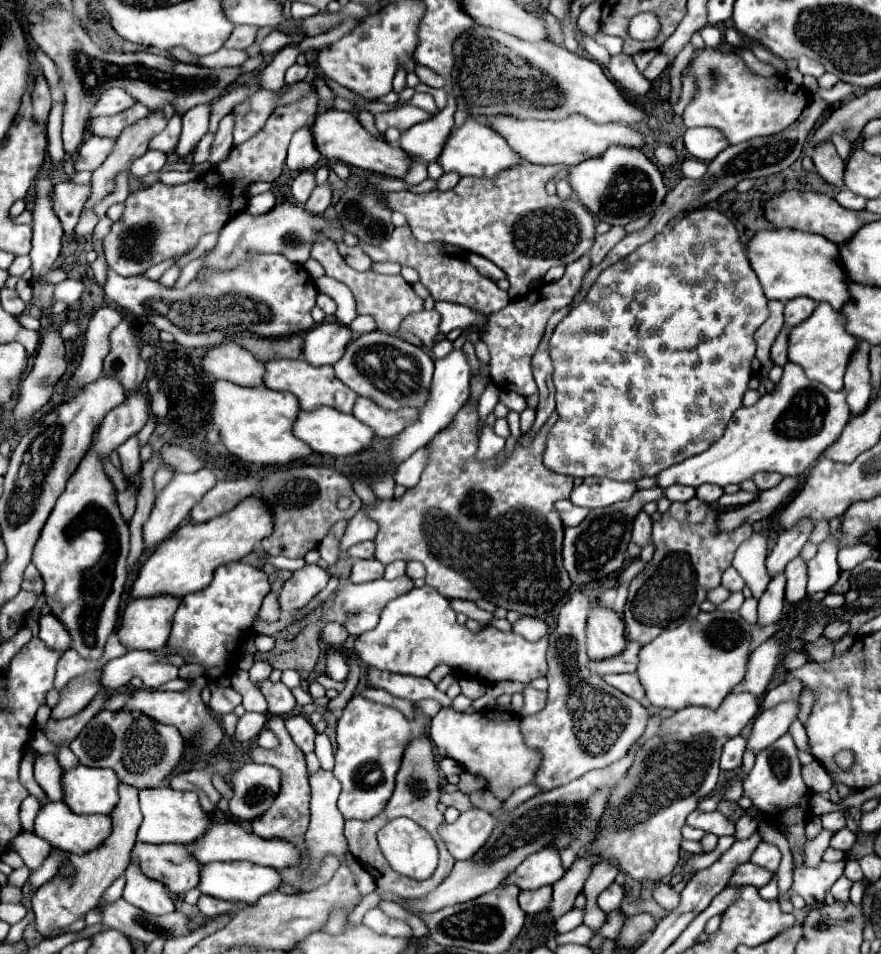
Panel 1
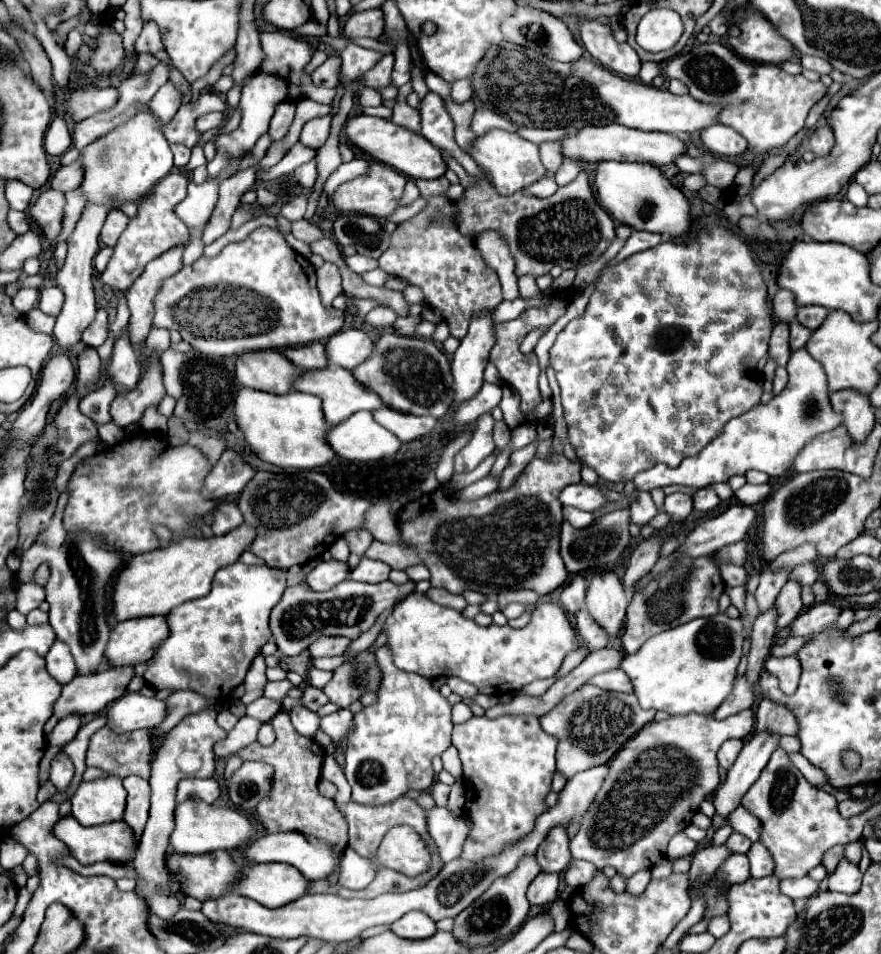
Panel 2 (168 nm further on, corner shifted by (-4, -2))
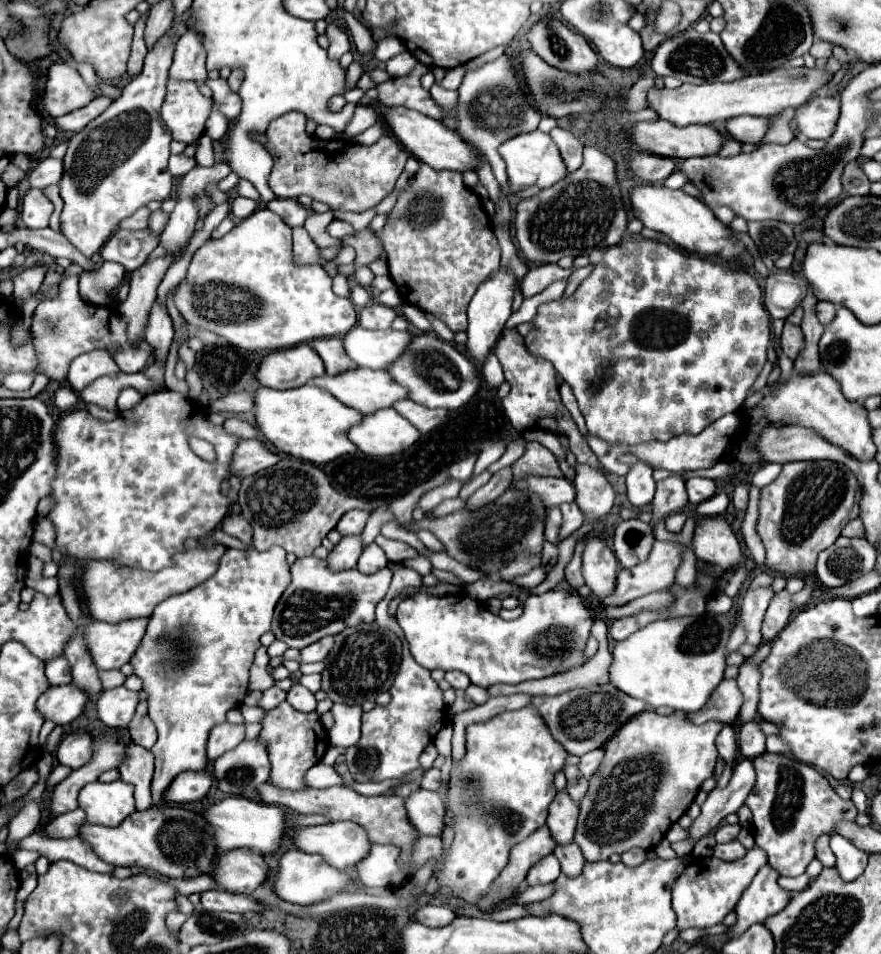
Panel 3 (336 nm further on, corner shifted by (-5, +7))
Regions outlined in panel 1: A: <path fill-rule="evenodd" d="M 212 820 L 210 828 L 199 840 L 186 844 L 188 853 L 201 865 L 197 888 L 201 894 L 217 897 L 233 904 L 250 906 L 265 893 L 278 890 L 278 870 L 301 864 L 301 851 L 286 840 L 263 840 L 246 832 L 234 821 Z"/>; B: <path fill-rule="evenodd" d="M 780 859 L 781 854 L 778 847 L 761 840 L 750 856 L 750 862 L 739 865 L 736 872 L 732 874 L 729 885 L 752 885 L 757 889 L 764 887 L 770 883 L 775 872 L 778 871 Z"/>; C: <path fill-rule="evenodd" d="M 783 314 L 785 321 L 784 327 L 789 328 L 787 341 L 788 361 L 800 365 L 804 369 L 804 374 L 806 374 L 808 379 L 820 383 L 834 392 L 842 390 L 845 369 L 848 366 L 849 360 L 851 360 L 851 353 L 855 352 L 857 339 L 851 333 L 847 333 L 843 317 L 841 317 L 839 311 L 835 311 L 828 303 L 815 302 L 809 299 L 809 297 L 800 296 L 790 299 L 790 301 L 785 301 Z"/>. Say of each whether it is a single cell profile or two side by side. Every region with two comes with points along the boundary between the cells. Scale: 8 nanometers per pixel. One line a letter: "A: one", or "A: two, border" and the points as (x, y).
A: two, border (201, 865), (214, 860), (242, 860), (271, 866), (277, 870)
B: two, border (750, 862), (764, 866), (769, 871), (774, 872)
C: two, border (817, 302), (813, 311), (806, 319), (789, 328)

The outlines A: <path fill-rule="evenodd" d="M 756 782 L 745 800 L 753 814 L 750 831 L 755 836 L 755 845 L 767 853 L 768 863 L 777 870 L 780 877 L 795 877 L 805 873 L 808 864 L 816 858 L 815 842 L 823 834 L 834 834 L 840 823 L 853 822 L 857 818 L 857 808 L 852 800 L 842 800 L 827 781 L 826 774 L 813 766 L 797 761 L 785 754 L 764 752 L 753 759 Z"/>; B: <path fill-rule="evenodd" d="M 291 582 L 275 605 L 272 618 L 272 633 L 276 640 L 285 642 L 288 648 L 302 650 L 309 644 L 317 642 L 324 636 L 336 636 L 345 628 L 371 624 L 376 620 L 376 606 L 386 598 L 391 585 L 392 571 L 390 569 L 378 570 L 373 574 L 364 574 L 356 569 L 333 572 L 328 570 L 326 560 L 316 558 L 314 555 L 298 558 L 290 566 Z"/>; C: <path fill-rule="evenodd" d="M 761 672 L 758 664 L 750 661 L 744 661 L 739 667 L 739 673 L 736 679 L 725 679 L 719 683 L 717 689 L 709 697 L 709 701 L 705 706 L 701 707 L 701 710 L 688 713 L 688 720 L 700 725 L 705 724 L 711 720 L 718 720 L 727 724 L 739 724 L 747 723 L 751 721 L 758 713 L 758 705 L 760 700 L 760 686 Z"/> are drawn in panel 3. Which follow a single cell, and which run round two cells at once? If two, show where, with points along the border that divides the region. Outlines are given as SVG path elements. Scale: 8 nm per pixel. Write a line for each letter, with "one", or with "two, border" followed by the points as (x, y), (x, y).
A: one
B: one
C: two, border (736, 679), (736, 684), (743, 698), (736, 717), (737, 722)

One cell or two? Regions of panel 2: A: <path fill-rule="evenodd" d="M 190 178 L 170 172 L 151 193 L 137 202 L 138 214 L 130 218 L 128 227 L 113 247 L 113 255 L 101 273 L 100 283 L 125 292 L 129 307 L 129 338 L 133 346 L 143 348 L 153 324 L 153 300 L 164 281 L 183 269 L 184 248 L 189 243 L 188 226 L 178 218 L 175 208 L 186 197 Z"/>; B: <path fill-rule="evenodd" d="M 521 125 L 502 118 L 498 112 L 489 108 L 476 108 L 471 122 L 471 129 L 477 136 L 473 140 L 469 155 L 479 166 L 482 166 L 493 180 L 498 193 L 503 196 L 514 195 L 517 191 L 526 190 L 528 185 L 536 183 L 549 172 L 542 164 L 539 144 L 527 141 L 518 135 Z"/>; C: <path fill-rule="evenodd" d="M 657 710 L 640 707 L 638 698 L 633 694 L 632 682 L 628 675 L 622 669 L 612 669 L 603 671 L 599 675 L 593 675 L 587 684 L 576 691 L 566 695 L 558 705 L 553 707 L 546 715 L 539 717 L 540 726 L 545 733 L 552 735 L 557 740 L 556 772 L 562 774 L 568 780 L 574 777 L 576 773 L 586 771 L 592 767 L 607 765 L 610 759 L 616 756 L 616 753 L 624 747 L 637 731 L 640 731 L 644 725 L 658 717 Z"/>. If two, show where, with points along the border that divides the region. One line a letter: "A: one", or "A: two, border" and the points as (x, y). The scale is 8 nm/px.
A: two, border (185, 245), (182, 243), (174, 245), (158, 254), (126, 289), (126, 292)
B: two, border (516, 132), (494, 128), (483, 135), (477, 136)
C: two, border (587, 684), (594, 684), (606, 690), (632, 693)

